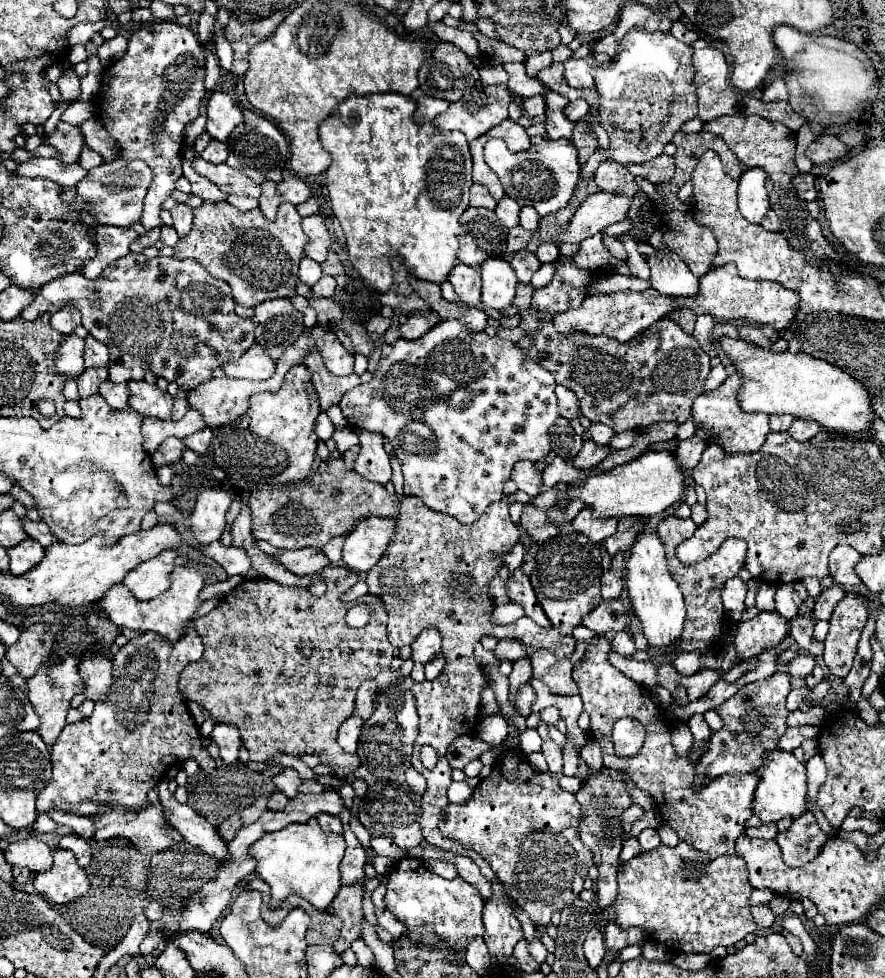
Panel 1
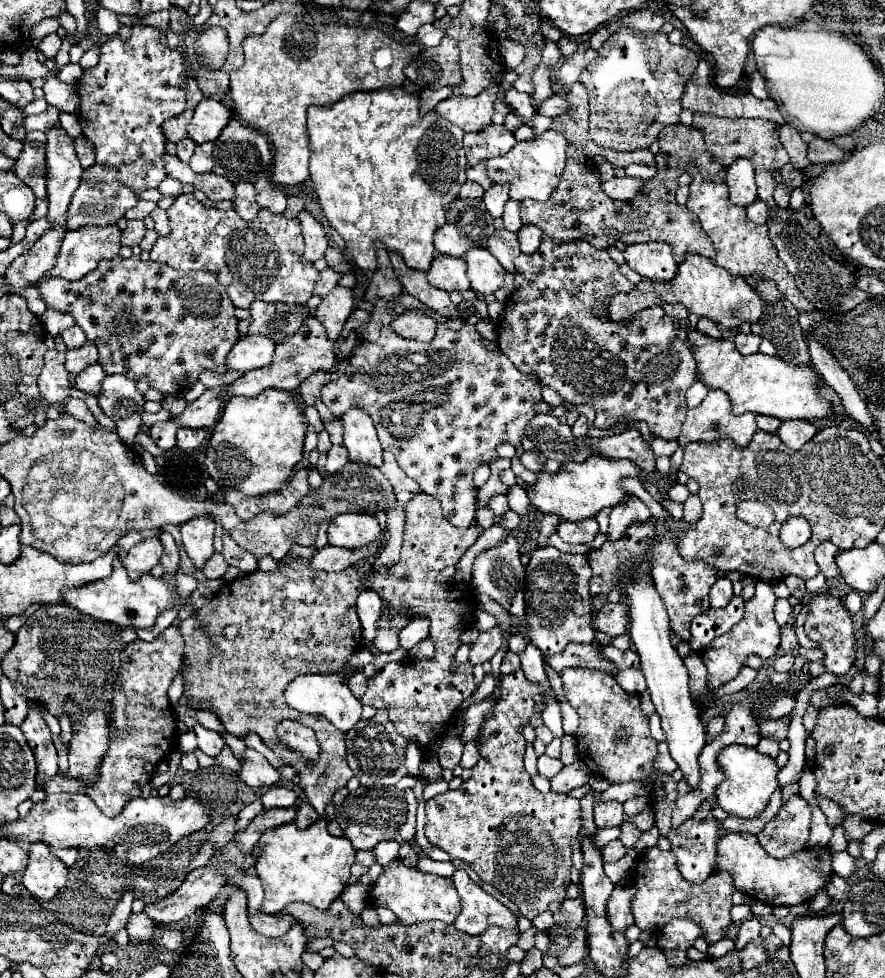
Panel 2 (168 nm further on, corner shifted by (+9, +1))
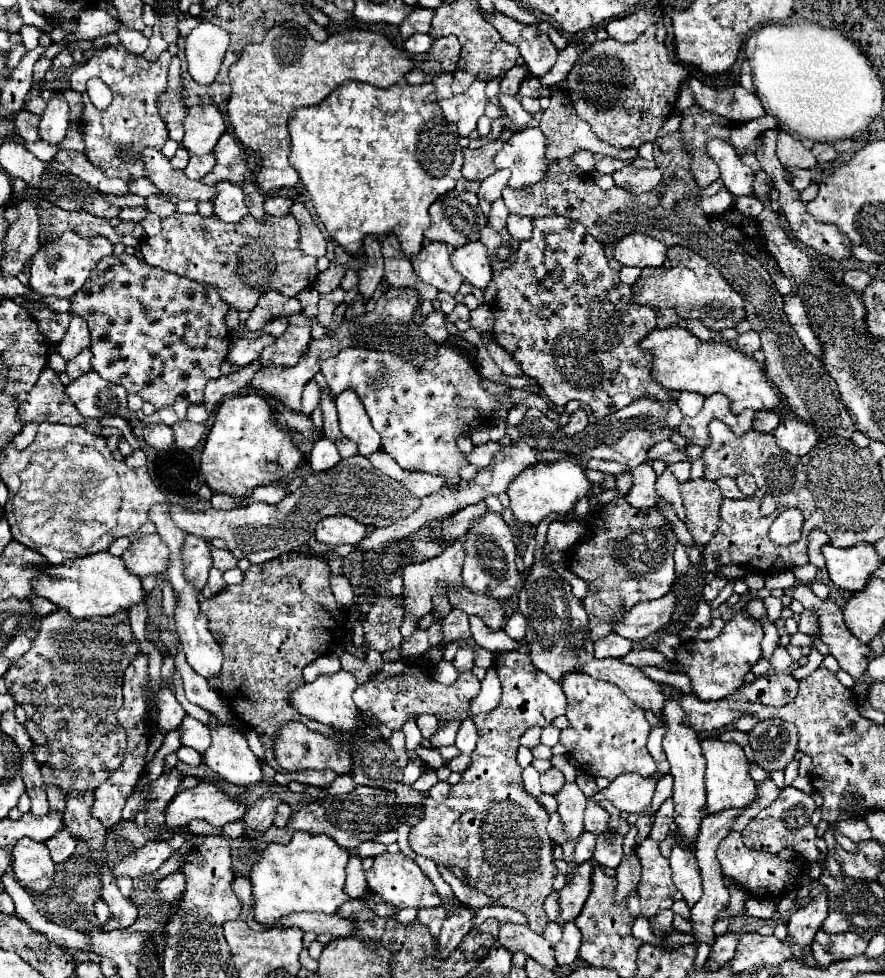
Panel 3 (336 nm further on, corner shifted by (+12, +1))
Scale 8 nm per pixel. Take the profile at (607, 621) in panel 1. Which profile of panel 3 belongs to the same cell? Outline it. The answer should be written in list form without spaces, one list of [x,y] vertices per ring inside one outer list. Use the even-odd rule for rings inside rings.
[[[668,593],[662,599],[642,601],[638,605],[634,605],[632,609],[628,609],[626,613],[622,613],[620,617],[616,617],[612,621],[612,629],[614,629],[614,633],[618,633],[626,639],[632,639],[632,641],[644,639],[670,621],[674,607],[676,607],[674,593]]]

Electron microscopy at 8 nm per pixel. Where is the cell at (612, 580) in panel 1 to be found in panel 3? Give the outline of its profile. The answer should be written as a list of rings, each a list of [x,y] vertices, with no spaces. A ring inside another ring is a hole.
[[[620,497],[614,499],[604,515],[594,521],[586,541],[580,541],[580,545],[568,551],[568,569],[582,577],[590,589],[584,607],[590,617],[592,641],[606,637],[612,631],[612,619],[630,609],[630,605],[660,599],[670,591],[676,579],[672,559],[674,545],[676,535],[656,507],[634,509],[624,497]]]

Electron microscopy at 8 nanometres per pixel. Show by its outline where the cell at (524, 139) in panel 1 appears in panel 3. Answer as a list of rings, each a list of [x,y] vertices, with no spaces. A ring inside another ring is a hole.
[[[494,139],[478,149],[468,149],[464,147],[464,165],[462,165],[462,175],[470,181],[484,181],[490,177],[494,169],[494,155],[504,147],[504,141]]]

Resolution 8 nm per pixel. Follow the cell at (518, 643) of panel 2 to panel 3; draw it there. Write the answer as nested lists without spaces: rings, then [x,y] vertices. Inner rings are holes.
[[[514,613],[514,615],[508,619],[508,623],[504,625],[504,631],[506,631],[512,639],[522,641],[522,639],[524,639],[524,633],[526,633],[526,621],[524,621],[524,617],[522,617],[520,613]]]

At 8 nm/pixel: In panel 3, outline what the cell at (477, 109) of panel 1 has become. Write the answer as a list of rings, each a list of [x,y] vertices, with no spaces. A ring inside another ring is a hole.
[[[476,81],[464,93],[454,95],[450,99],[442,99],[438,103],[442,107],[446,119],[456,123],[458,133],[462,137],[470,137],[470,133],[476,131],[478,119],[484,115],[484,107],[488,103],[484,87],[486,87],[486,83]]]

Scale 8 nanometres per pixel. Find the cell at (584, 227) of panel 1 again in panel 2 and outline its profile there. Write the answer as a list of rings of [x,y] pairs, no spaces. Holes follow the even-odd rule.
[[[615,177],[607,183],[603,183],[603,191],[611,197],[611,199],[619,199],[619,201],[629,201],[633,199],[639,189],[645,185],[645,181],[635,179],[635,177]]]

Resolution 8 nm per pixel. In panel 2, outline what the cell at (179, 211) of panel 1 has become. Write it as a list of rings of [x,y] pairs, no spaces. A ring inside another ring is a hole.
[[[155,207],[153,211],[151,211],[151,219],[155,221],[155,231],[159,233],[159,235],[169,235],[169,217],[167,217],[167,211],[165,209],[159,209],[159,207]]]

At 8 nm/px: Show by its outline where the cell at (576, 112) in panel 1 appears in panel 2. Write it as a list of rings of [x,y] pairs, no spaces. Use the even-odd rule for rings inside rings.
[[[553,95],[553,97],[547,97],[539,107],[537,107],[537,113],[539,115],[547,115],[547,117],[557,117],[561,113],[565,113],[567,109],[567,101],[561,99],[559,95]]]

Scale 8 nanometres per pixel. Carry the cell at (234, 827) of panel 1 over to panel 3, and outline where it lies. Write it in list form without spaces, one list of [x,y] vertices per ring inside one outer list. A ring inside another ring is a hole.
[[[176,871],[168,877],[164,877],[160,883],[158,883],[158,899],[164,907],[170,907],[172,901],[184,891],[186,887],[186,877],[182,875],[182,871]]]

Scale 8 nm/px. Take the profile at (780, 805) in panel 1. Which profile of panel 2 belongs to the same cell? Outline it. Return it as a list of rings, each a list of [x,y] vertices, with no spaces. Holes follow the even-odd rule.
[[[729,745],[717,755],[717,765],[725,775],[723,783],[717,785],[715,789],[717,805],[723,811],[733,813],[737,817],[757,817],[767,807],[769,797],[779,785],[777,783],[777,773],[779,773],[777,763],[771,757],[761,755],[755,749],[749,749],[745,745]]]

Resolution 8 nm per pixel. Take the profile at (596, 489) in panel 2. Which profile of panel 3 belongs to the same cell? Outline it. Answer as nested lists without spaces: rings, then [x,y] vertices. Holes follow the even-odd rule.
[[[554,461],[550,465],[544,463],[536,463],[526,467],[508,487],[506,495],[510,497],[510,509],[514,513],[514,517],[518,521],[524,523],[532,523],[538,525],[542,519],[546,519],[550,513],[560,513],[560,515],[568,515],[574,505],[578,503],[578,499],[582,497],[590,497],[592,493],[592,483],[586,475],[586,467],[574,463],[574,461]]]

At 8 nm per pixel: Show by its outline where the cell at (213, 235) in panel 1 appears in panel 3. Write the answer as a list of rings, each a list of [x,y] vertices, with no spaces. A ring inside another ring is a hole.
[[[174,213],[162,219],[162,231],[158,235],[146,237],[140,243],[140,251],[144,255],[144,261],[150,263],[152,267],[186,275],[198,283],[214,285],[222,293],[222,299],[238,311],[252,311],[258,297],[266,293],[268,287],[286,297],[296,297],[300,291],[312,287],[318,277],[316,257],[308,257],[298,249],[298,221],[292,215],[286,217],[266,215],[264,221],[256,221],[252,215],[248,215],[240,223],[224,223],[216,215],[204,217],[200,213],[194,215]]]

